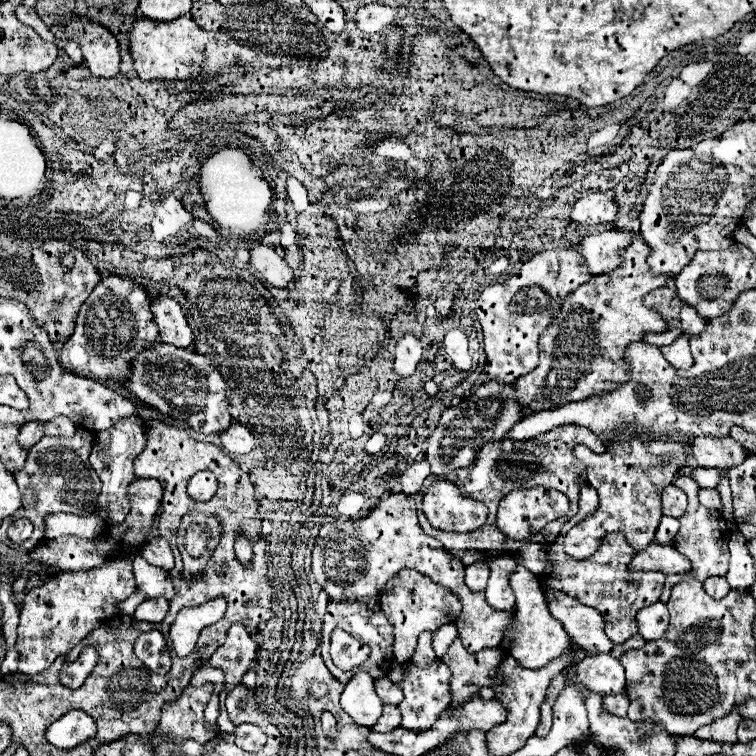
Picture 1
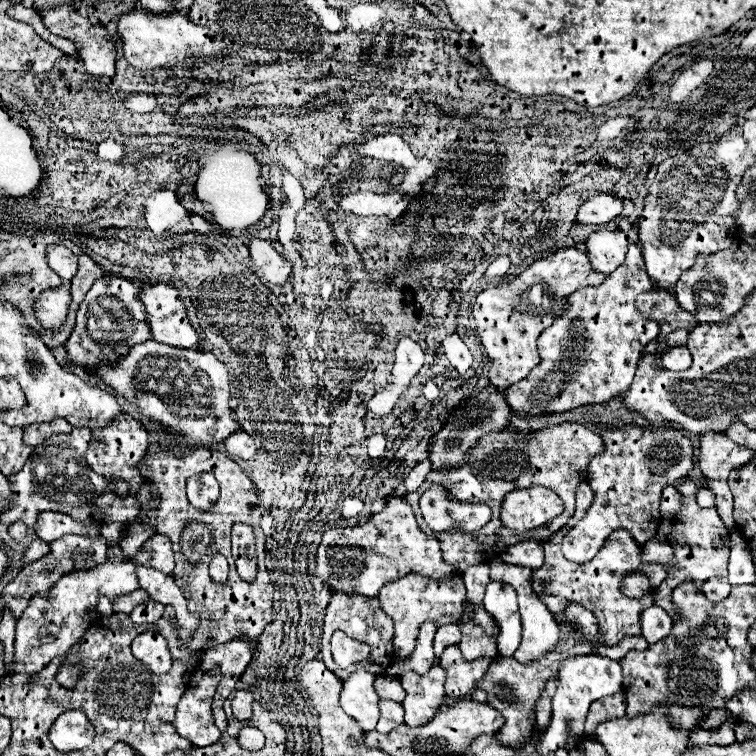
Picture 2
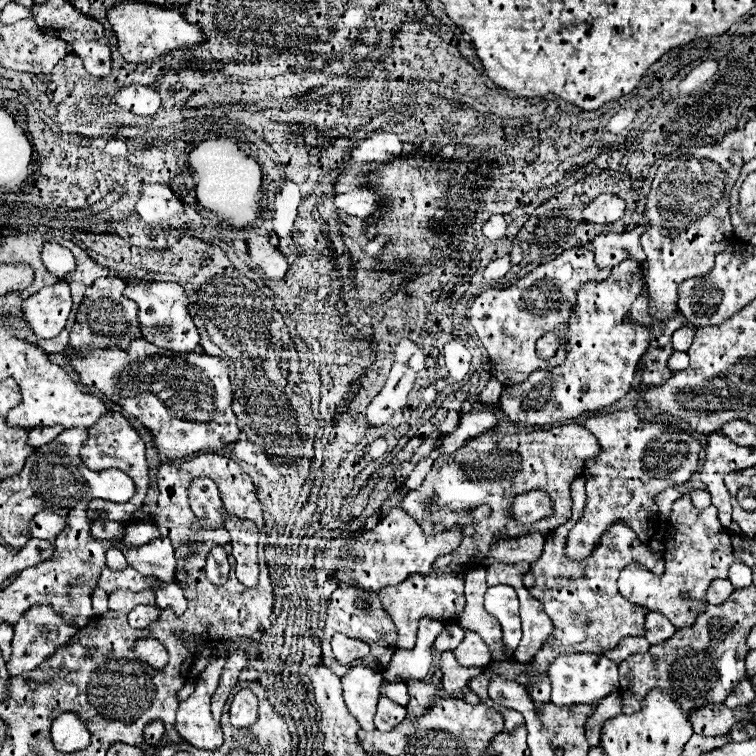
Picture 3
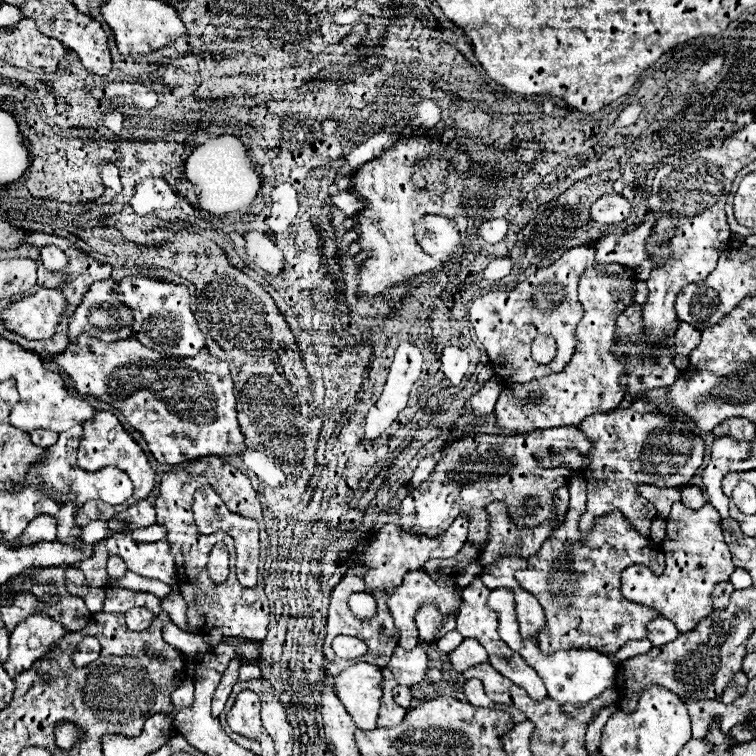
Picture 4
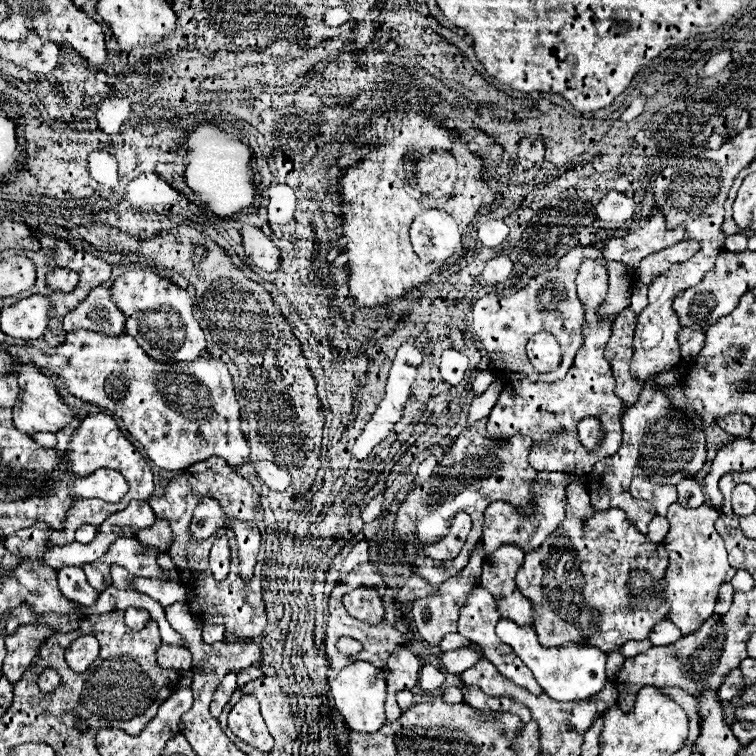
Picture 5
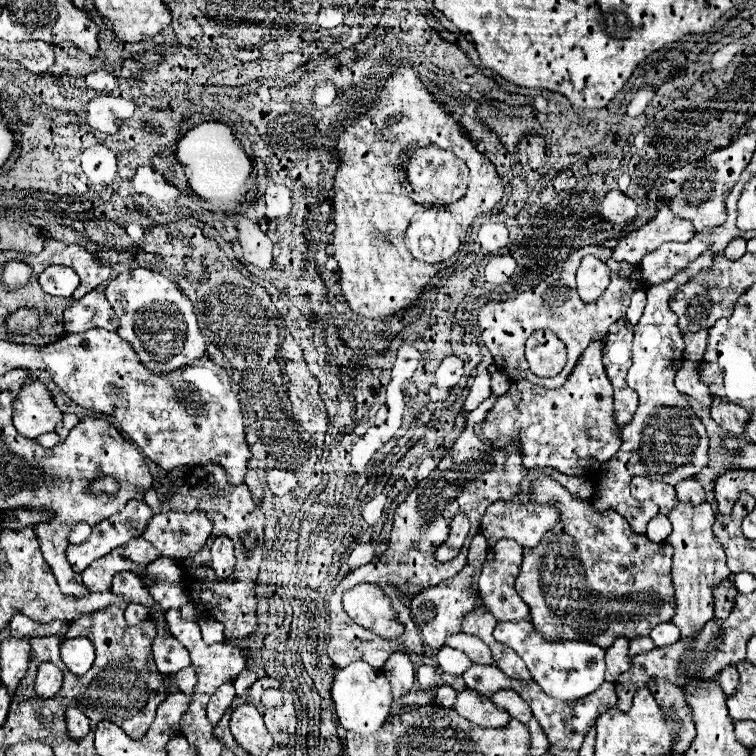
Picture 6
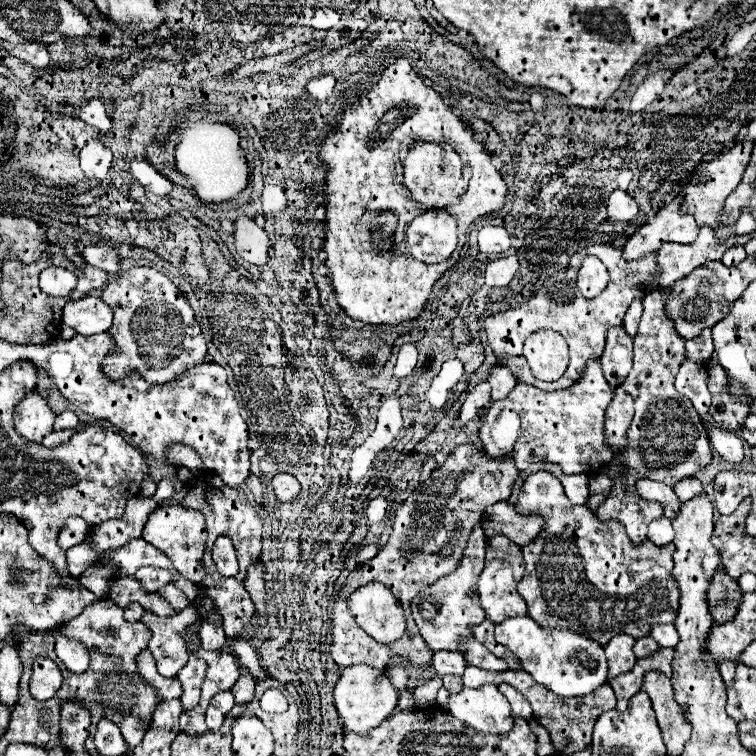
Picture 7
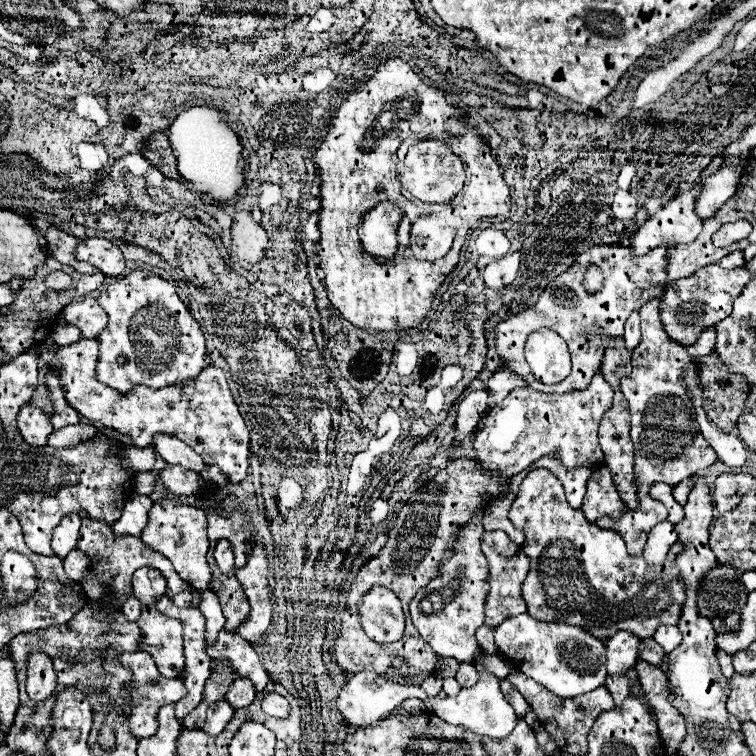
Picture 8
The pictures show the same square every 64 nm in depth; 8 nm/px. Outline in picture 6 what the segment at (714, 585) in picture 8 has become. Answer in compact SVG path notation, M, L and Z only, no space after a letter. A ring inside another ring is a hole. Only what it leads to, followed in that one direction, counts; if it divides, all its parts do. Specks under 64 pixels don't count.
M724 580L720 586L716 586L714 590L714 612L716 618L728 618L732 606L734 606L734 598L736 598L738 590L734 586L734 582Z

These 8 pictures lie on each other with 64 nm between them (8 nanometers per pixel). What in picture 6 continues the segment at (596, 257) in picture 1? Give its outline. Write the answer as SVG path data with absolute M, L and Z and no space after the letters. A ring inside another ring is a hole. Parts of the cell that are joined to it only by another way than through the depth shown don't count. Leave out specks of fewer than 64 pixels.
M664 206L642 228L630 232L626 238L620 238L612 248L612 258L638 266L646 254L654 252L664 242L688 242L694 234L689 220L672 216L672 212Z

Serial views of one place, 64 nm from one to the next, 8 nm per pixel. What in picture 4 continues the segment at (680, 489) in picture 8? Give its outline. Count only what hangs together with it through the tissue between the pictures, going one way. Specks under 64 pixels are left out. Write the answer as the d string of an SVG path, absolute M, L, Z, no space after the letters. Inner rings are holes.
M684 486L682 488L682 502L692 508L702 508L704 504L708 504L708 500L704 498L704 492L698 486Z

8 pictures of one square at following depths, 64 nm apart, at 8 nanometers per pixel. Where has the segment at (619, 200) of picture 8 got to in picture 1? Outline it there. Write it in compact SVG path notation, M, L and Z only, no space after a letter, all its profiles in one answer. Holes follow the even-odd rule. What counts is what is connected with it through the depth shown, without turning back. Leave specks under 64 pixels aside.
M588 194L580 198L572 208L572 222L580 226L598 226L612 222L618 212L618 206L606 194Z

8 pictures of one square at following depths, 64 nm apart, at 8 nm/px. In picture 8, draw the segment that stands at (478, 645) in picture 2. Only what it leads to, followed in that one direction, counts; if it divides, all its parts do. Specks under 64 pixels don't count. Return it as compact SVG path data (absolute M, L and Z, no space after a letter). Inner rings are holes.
M438 656L438 660L436 660L436 672L434 674L442 676L442 678L454 678L456 672L458 672L458 666L460 666L460 662L456 658Z

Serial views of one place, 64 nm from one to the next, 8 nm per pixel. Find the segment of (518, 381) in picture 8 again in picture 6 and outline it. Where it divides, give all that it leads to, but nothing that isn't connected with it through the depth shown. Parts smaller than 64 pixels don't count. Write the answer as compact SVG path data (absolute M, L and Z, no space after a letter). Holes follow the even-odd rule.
M494 372L492 374L492 392L498 396L498 394L504 394L510 386L510 378L502 372Z

